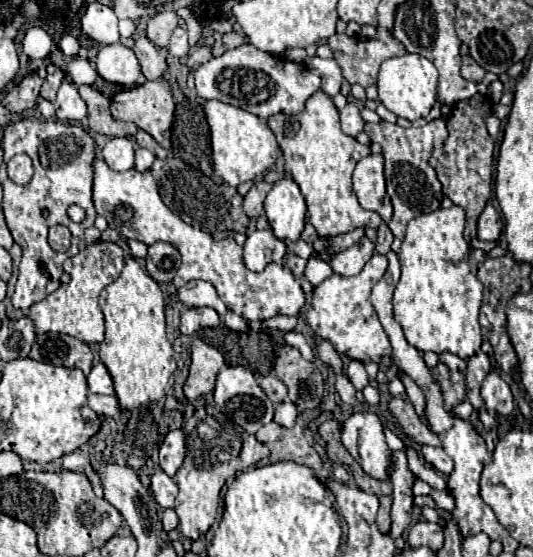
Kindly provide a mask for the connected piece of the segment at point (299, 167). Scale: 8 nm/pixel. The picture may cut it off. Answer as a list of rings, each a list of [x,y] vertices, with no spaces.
[[[318,90],[300,116],[276,114],[268,120],[286,162],[286,172],[300,186],[306,200],[306,218],[316,228],[318,236],[332,238],[356,228],[378,228],[382,218],[376,212],[364,210],[352,192],[352,172],[360,158],[370,154],[370,146],[362,146],[340,130],[338,110],[322,90]]]

